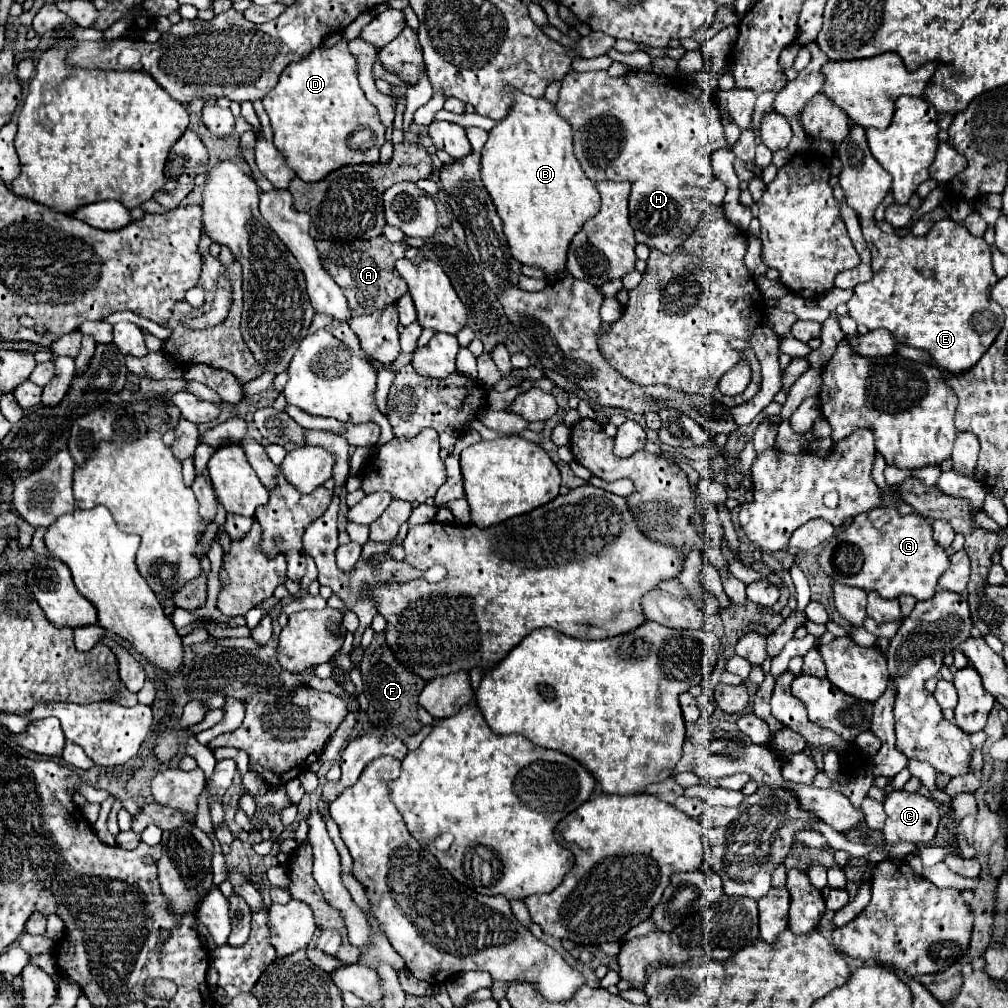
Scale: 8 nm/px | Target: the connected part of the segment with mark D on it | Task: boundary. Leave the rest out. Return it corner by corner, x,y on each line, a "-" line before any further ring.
344,41
334,47
318,47
306,59
288,65
282,71
278,85
262,99
262,105
270,117
276,149
302,181
316,183
344,165
378,163
386,127
378,119
378,109
366,99
362,87
358,85
356,59
348,53

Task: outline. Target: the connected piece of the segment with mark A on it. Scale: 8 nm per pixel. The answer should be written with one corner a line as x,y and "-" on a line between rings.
378,235
370,241
354,241
352,245
344,245
344,247
338,247
328,241
316,241
316,249
320,253
322,267
344,291
344,297
348,301
348,309
352,315
382,311
388,305
394,305
408,291
406,283
392,275
394,263
400,257
404,257
404,251
408,249
408,245
402,241
392,243
384,239
384,235

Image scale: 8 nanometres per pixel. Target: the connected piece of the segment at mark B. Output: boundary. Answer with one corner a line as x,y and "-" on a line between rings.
520,91
510,93
514,97
514,107
508,117
488,133
488,141
482,149
482,181
502,219
512,257
518,263
538,267
544,271
544,275
552,277
566,269
566,255
572,237
600,211
600,193
584,175
580,163
576,163
572,151
572,129
568,123
564,123
564,119
560,119
560,115
556,115
556,107
544,97
532,99

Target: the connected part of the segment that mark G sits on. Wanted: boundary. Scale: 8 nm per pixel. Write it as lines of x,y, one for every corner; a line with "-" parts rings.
876,507
874,511
856,515
846,529
838,531
818,553
816,561
818,567
836,583
860,587
864,591
876,591
882,599
896,599
898,595
904,593
904,595
912,595
918,601
928,601
936,595
938,579
948,569
950,557
934,543
932,525
926,519
918,515
900,517
894,507

